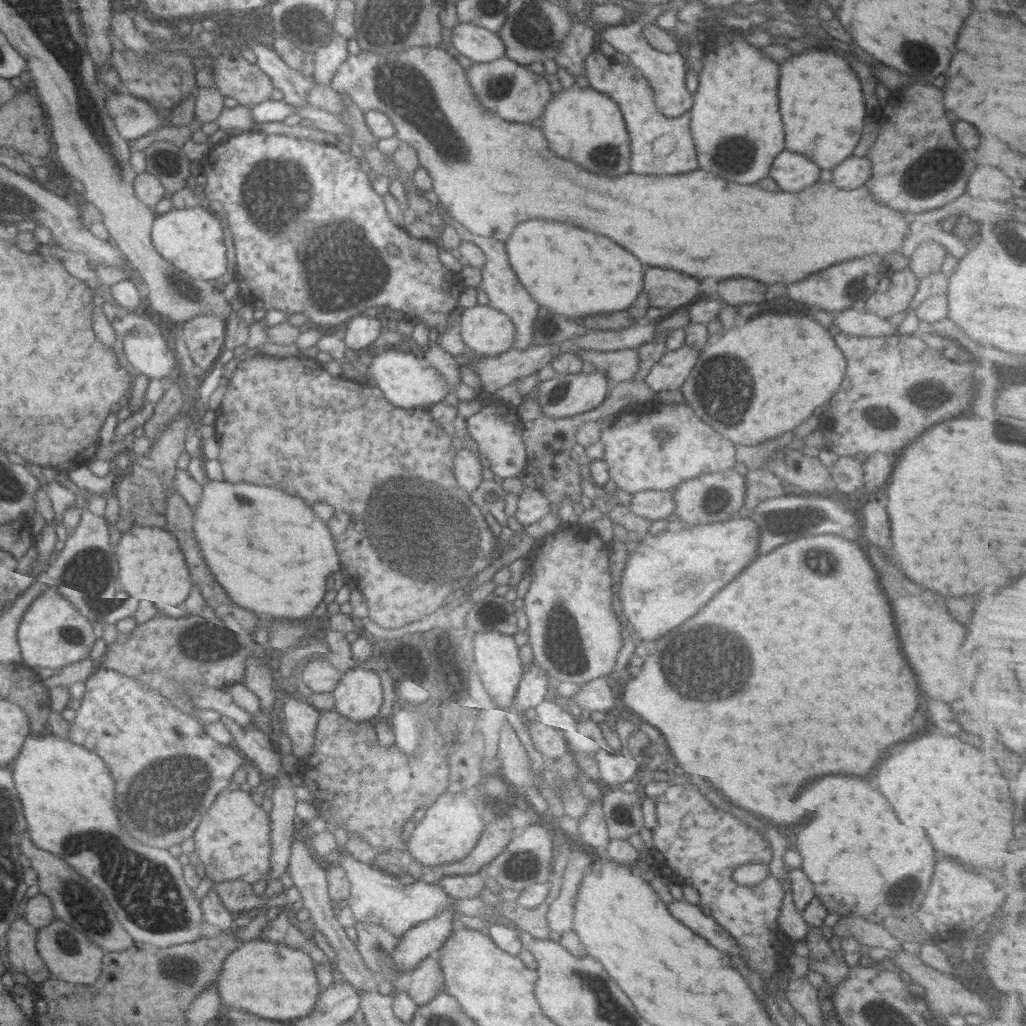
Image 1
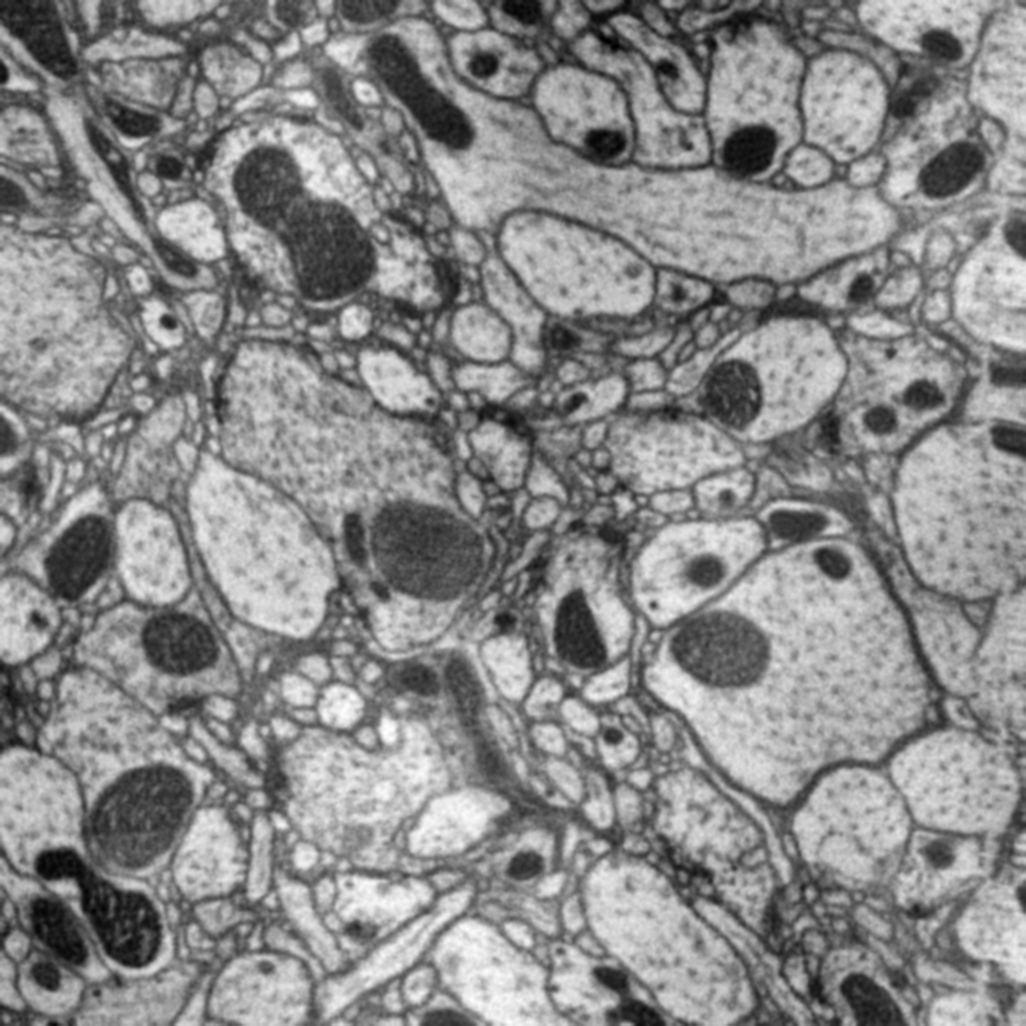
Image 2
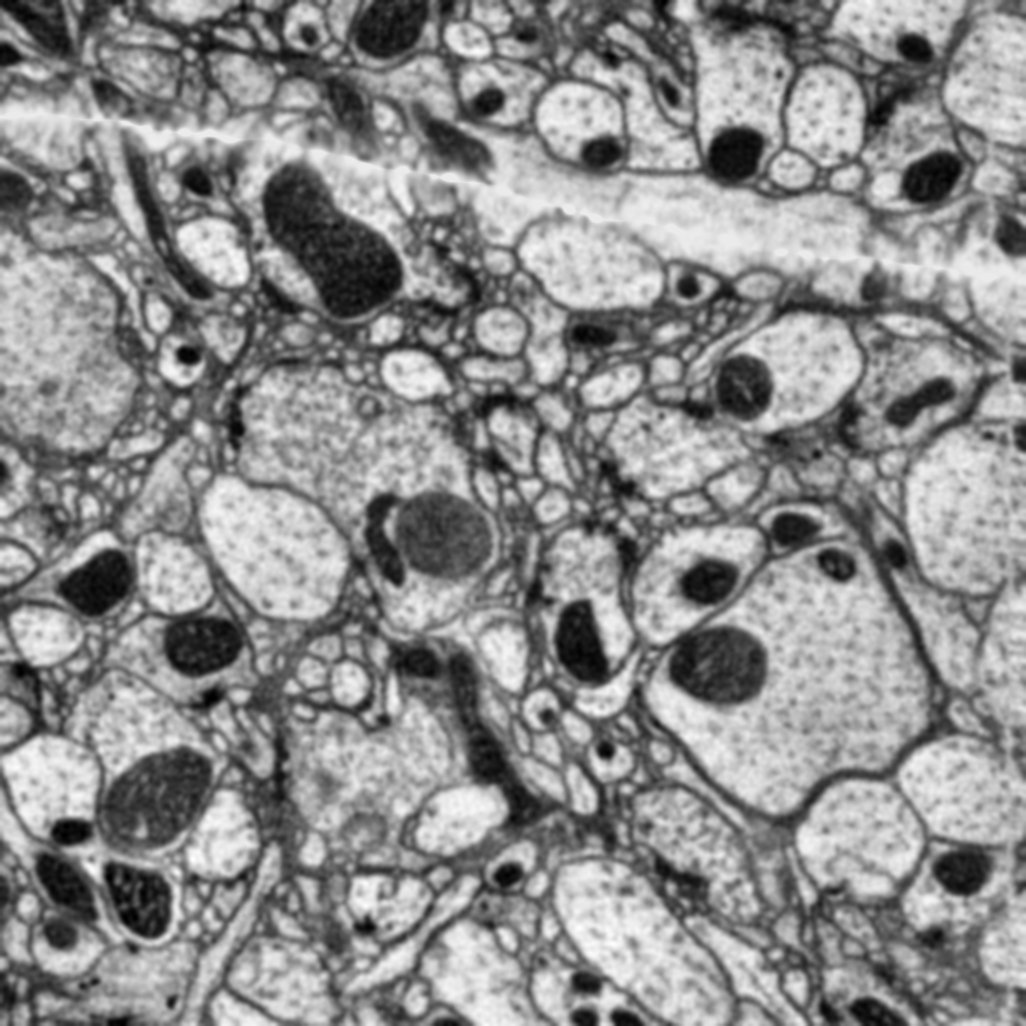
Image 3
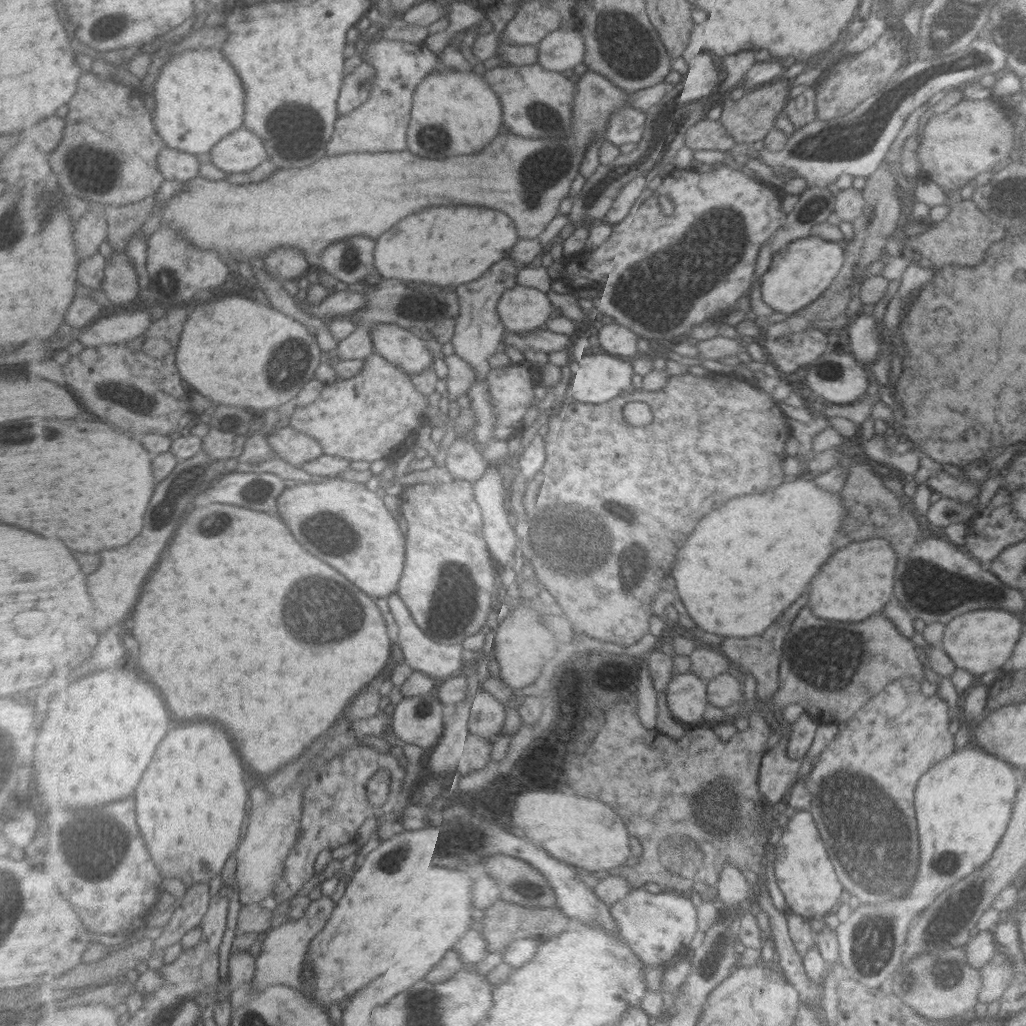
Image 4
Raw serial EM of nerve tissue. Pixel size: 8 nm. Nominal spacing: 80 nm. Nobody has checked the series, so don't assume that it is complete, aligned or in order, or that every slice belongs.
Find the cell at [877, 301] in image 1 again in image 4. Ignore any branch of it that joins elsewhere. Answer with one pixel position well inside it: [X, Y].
[119, 280]

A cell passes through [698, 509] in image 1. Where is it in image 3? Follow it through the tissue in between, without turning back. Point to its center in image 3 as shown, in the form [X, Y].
[731, 490]

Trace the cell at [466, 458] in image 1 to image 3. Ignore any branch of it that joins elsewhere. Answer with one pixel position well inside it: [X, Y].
[488, 489]

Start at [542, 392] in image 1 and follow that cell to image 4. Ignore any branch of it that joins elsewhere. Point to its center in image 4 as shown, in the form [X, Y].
[398, 346]

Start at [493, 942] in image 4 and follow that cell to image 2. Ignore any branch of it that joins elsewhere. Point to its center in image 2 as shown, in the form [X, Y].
[495, 906]

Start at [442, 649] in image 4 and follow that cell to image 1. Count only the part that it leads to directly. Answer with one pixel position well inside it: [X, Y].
[594, 697]

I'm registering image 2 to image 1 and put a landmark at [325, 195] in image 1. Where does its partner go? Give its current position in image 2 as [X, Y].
[313, 176]

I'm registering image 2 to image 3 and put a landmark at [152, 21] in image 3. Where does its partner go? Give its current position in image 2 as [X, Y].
[147, 29]

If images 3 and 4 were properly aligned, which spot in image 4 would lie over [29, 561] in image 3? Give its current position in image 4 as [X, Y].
[998, 566]

